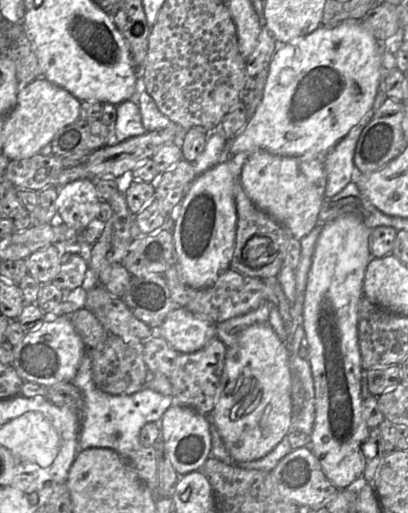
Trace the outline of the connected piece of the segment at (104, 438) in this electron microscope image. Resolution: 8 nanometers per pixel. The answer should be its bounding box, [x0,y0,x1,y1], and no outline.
[72,349,176,457]

